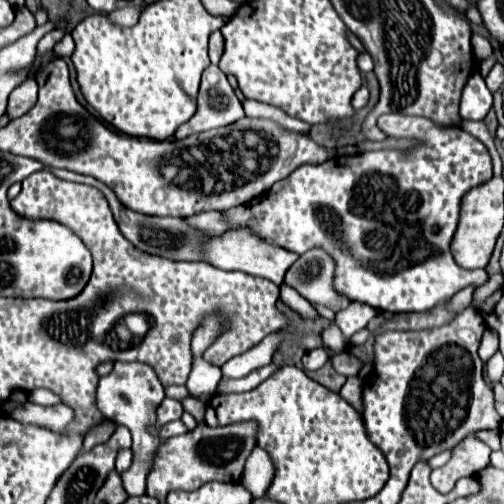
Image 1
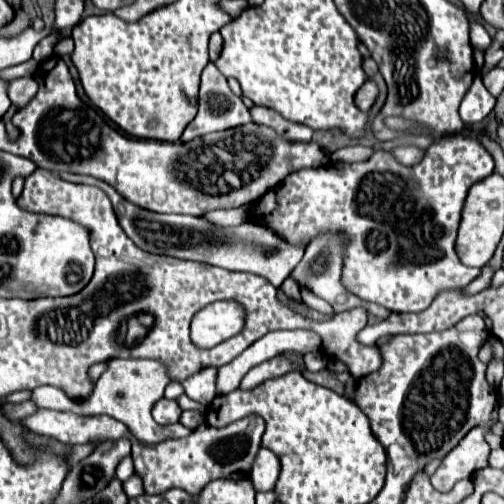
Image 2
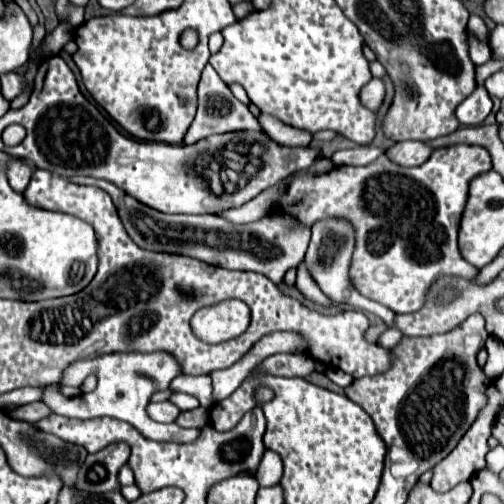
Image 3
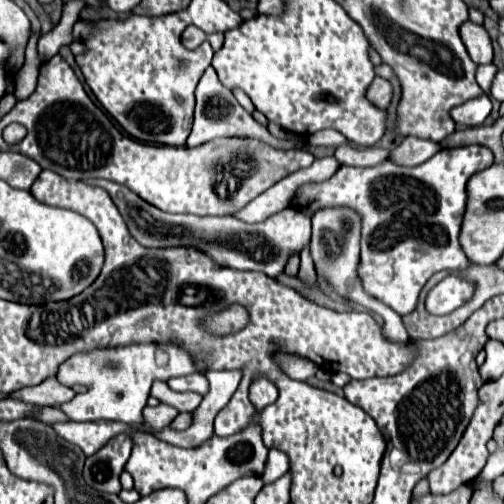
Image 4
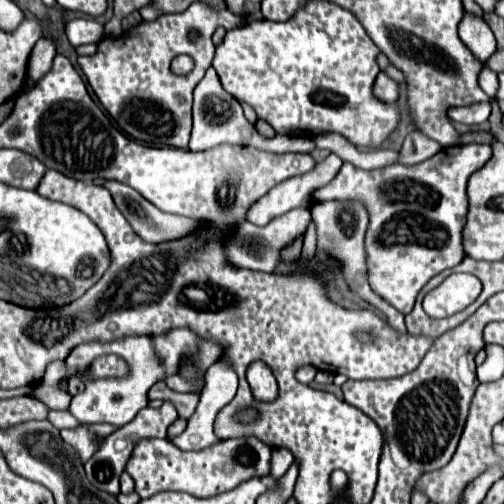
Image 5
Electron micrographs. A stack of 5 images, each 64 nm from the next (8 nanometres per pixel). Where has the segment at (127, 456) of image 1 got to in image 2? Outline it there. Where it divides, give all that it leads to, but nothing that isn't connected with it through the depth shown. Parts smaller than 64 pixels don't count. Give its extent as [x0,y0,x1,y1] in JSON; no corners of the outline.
[116,456,134,482]

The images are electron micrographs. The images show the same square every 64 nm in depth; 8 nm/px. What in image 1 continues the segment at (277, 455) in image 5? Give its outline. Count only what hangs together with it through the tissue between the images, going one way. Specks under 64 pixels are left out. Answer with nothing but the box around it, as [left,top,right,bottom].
[242,446,276,498]

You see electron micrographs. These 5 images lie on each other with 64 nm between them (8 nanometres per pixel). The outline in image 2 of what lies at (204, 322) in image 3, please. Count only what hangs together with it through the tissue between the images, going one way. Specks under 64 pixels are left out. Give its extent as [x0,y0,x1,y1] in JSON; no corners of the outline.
[190,300,246,348]

